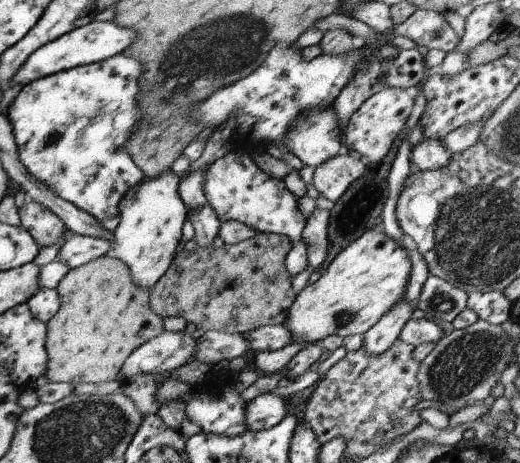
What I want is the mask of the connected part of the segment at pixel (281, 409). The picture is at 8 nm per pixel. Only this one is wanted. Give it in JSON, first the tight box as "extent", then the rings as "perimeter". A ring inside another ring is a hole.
{"extent":[244,392,286,432],"perimeter":[[[265,392],[244,405],[246,427],[252,432],[269,429],[286,414],[286,399]]]}

